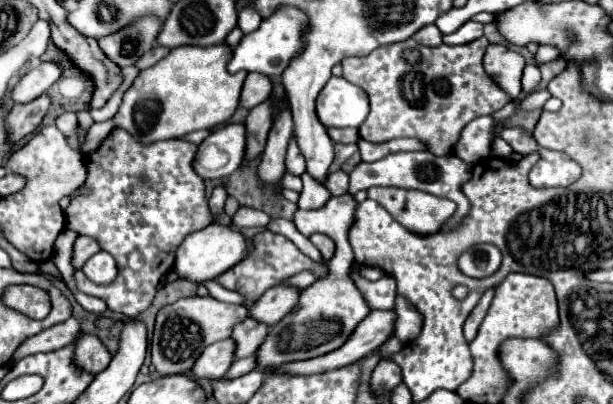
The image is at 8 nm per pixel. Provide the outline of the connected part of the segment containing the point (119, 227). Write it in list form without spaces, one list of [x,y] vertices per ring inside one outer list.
[[[116,128],[94,152],[88,154],[86,180],[88,184],[92,184],[92,192],[88,192],[88,196],[72,198],[70,206],[66,208],[66,228],[96,238],[100,248],[108,250],[114,256],[118,264],[118,278],[108,286],[100,286],[90,282],[81,270],[75,270],[74,279],[80,291],[102,298],[108,310],[124,314],[128,318],[136,318],[152,304],[152,298],[156,294],[156,284],[160,282],[162,276],[174,270],[174,256],[180,242],[188,234],[206,228],[214,220],[204,194],[204,180],[196,176],[196,170],[192,166],[196,152],[198,146],[192,142],[164,140],[156,144],[154,142],[142,144],[134,136],[128,136],[126,130]]]

